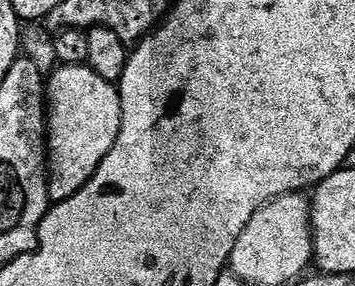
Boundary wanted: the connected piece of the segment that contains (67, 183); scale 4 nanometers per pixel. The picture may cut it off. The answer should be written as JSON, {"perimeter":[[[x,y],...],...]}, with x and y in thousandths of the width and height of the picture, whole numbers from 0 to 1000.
{"perimeter":[[[245,227],[163,231],[135,266],[132,364],[132,622],[141,713],[189,703],[279,591],[290,549],[313,535],[341,462],[341,325],[321,294],[290,283]]]}

